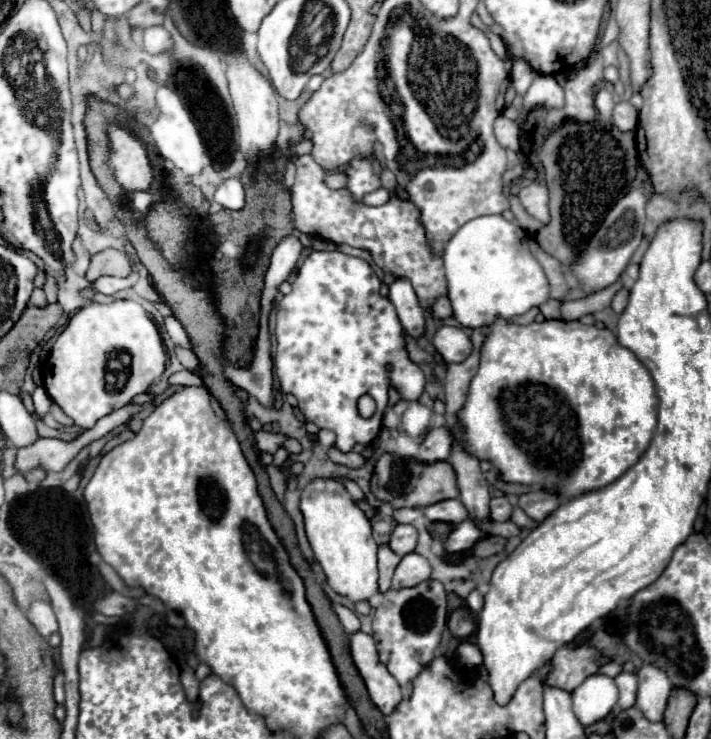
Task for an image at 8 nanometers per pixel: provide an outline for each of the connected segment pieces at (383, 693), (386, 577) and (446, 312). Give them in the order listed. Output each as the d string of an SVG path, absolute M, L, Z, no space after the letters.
M355 632L349 636L349 648L351 648L353 664L357 666L373 704L385 716L391 714L391 710L401 700L401 688L397 680L379 664L373 638L369 634Z
M387 544L379 546L379 592L381 594L385 594L391 588L391 578L399 560L401 558L395 552L391 552Z
M441 296L441 298L437 298L437 300L433 302L431 312L433 312L433 318L435 318L435 320L447 320L447 318L453 316L451 304L449 304L449 300L447 300L445 296Z

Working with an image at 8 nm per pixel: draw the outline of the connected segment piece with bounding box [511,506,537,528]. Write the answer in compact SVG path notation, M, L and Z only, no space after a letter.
M515 506L513 508L513 514L511 514L511 520L519 526L519 528L523 528L523 526L529 526L529 528L535 528L537 526L537 522L533 522L519 506Z

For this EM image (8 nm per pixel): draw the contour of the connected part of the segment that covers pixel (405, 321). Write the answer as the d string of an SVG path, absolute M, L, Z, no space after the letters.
M395 278L395 282L389 286L389 300L395 306L399 322L405 328L405 332L413 338L421 336L425 330L423 308L407 278Z

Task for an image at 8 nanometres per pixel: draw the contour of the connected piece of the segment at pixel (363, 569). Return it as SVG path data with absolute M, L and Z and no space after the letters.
M313 478L301 492L299 504L307 540L321 564L327 584L351 602L369 600L377 594L377 544L365 512L351 500L345 486L335 478Z

